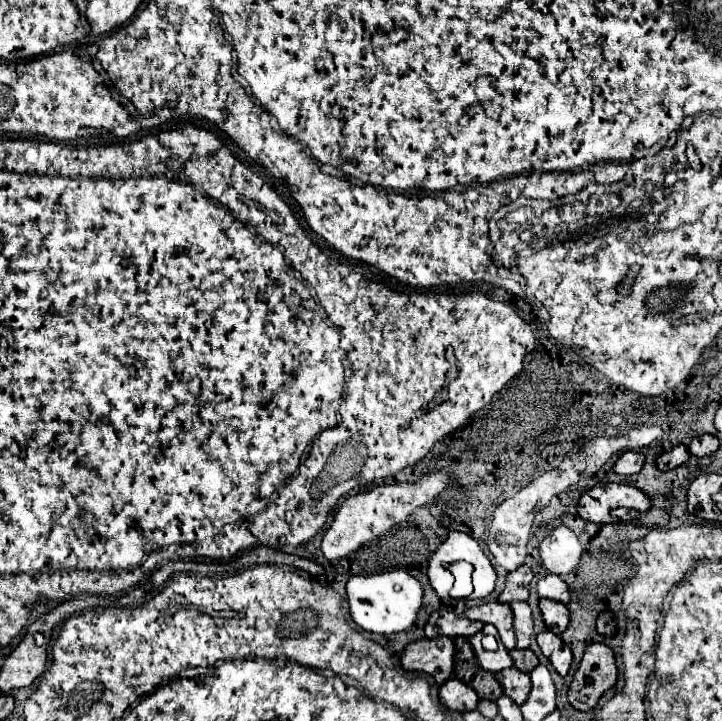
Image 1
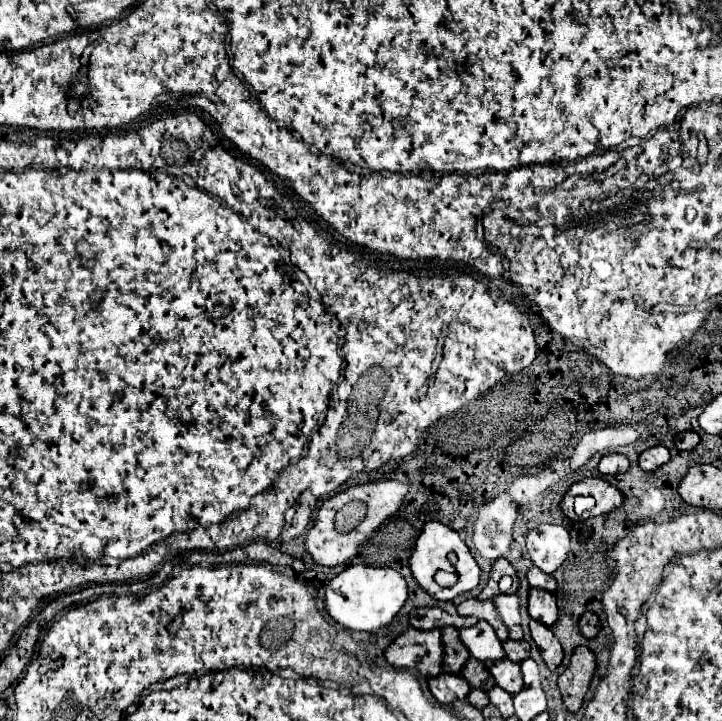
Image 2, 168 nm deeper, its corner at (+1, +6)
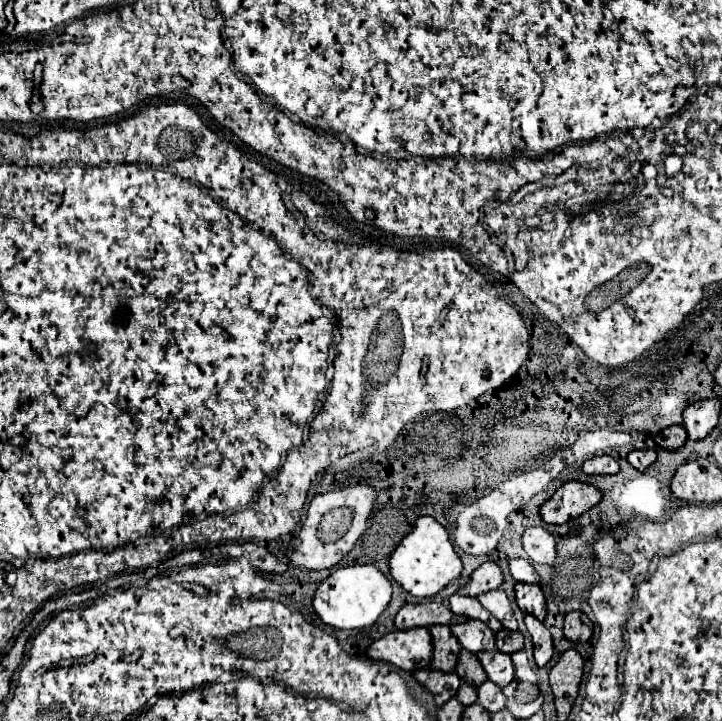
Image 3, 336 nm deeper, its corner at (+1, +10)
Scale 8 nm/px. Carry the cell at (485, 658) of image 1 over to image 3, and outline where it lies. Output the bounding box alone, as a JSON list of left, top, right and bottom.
[451,620,497,654]

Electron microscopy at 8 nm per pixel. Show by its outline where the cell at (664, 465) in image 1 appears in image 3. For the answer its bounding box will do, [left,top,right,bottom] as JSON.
[627,450,657,472]

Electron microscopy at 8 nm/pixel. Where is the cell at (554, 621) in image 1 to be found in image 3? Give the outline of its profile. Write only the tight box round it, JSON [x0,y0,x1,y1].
[515,582,547,622]

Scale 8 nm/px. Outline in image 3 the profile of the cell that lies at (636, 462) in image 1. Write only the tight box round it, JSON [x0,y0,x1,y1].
[583,456,619,474]

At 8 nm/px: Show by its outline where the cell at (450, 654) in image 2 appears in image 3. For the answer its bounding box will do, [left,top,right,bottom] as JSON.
[431,626,461,672]

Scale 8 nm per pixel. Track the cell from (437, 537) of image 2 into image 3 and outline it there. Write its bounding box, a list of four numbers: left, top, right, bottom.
[391,516,463,598]

